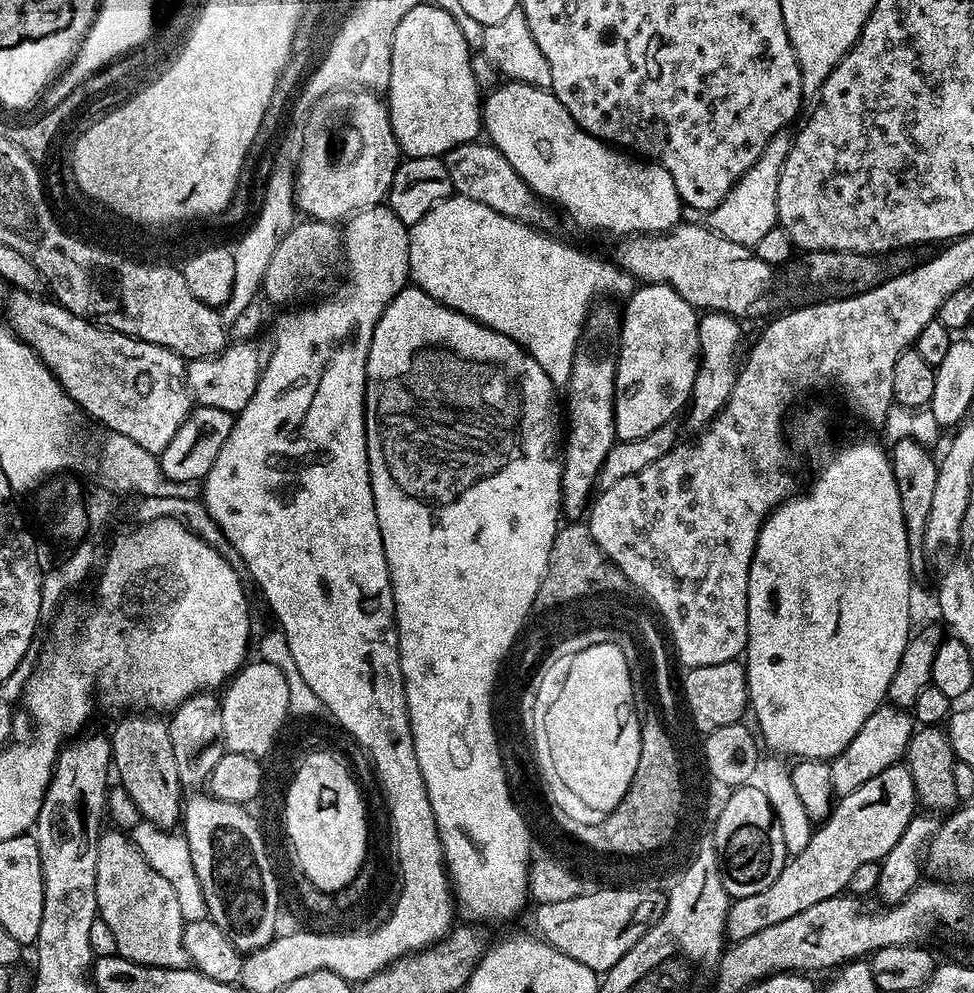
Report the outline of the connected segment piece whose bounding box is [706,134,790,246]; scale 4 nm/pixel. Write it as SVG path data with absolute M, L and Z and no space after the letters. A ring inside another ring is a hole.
M781 134L776 136L766 146L766 150L762 150L762 154L758 158L758 162L754 162L754 166L750 166L750 170L746 170L746 174L741 176L736 184L719 204L713 212L707 213L707 227L714 229L718 234L722 234L726 238L730 238L730 242L738 242L754 246L758 242L758 238L762 238L769 230L777 227L776 219L776 203L778 202L778 178L782 174L782 166L784 159L788 153L790 143L789 137Z

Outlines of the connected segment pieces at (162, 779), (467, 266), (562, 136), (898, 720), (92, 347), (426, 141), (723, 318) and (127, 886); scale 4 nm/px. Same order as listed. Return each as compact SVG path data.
M134 712L122 719L110 734L112 742L112 762L114 772L120 775L118 784L134 800L141 817L159 828L175 829L182 820L182 785L178 774L178 765L174 763L174 742L170 741L167 723L157 715L146 712Z
M453 194L447 196L442 202L438 202L438 206L434 206L434 210L430 210L430 214L426 214L419 222L408 228L408 274L411 283L426 294L430 294L430 298L466 314L471 320L477 320L479 324L485 324L487 328L493 328L506 334L514 342L521 344L534 358L534 362L538 362L538 366L542 366L542 370L546 370L546 374L552 379L553 384L564 386L567 385L572 373L576 347L580 345L580 338L584 335L584 323L588 317L588 309L592 307L597 298L603 297L600 296L603 292L608 295L605 296L608 298L631 296L636 291L638 282L628 272L623 272L619 264L615 262L603 264L598 257L587 256L582 249L575 248L572 244L563 244L562 241L555 240L554 237L548 235L552 234L539 228L533 228L531 224L523 224L521 220L506 218L506 214L498 214L498 210L490 210L490 206L482 206L482 202L474 202L474 198Z
M504 82L491 89L485 96L488 96L484 100L484 128L488 131L487 139L506 158L506 162L510 162L510 166L514 166L514 170L518 170L518 174L523 180L535 189L537 195L546 200L552 198L578 225L584 226L588 230L608 230L612 234L618 234L619 237L627 238L639 234L668 232L669 229L681 223L682 201L674 186L672 175L660 164L649 162L644 158L637 158L627 151L599 140L596 136L591 136L582 126L578 126L578 122L574 122L574 118L566 110L566 106L562 106L562 102L558 102L558 98L549 89L517 82Z
M882 706L878 710L874 710L874 714L870 714L870 718L866 718L866 722L862 722L862 730L858 730L858 734L854 734L854 738L846 746L846 750L839 752L830 761L833 793L837 797L850 794L854 790L858 790L858 786L862 786L862 782L870 782L870 778L874 778L874 774L882 774L882 770L886 770L890 765L901 763L902 757L907 753L913 731L914 717L911 711L895 706Z
M19 290L9 293L6 317L8 327L19 340L33 348L83 415L85 412L86 415L93 416L98 423L105 424L108 432L126 434L126 438L138 442L142 450L159 454L166 450L166 446L170 446L170 438L178 434L178 426L182 426L182 422L194 407L194 401L188 392L186 361L183 356L166 346L114 332L111 328L86 320L51 299L40 300L44 298Z
M421 2L418 6L414 6L414 10L406 13L406 18L398 22L398 30L394 30L394 42L390 46L390 82L386 89L386 103L394 138L405 157L438 156L443 158L450 150L481 139L480 96L482 96L482 90L476 85L472 69L473 49L468 49L464 28L456 19L457 17L451 12Z
M705 311L699 317L700 363L696 370L696 381L692 387L690 403L686 408L688 424L696 428L695 430L703 430L708 427L709 422L726 406L730 398L730 390L734 390L738 361L742 356L740 324L741 321L737 317L729 316L727 312Z
M119 830L108 831L101 835L98 846L96 911L99 919L110 926L118 942L117 953L146 966L189 967L186 946L182 942L186 922L170 882L142 858L138 846L132 844L131 835Z

